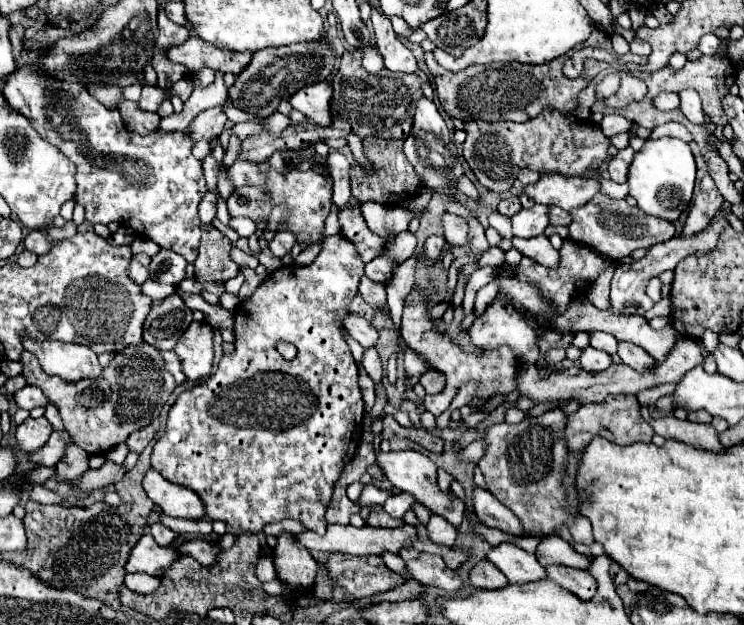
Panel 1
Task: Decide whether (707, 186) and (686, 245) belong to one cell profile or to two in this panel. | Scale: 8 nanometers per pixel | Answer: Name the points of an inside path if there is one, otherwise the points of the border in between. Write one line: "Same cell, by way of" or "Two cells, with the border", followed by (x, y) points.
Two cells, with the border (680, 235), (690, 236), (692, 233), (704, 230), (706, 225), (711, 223), (715, 212), (720, 209), (724, 201)

